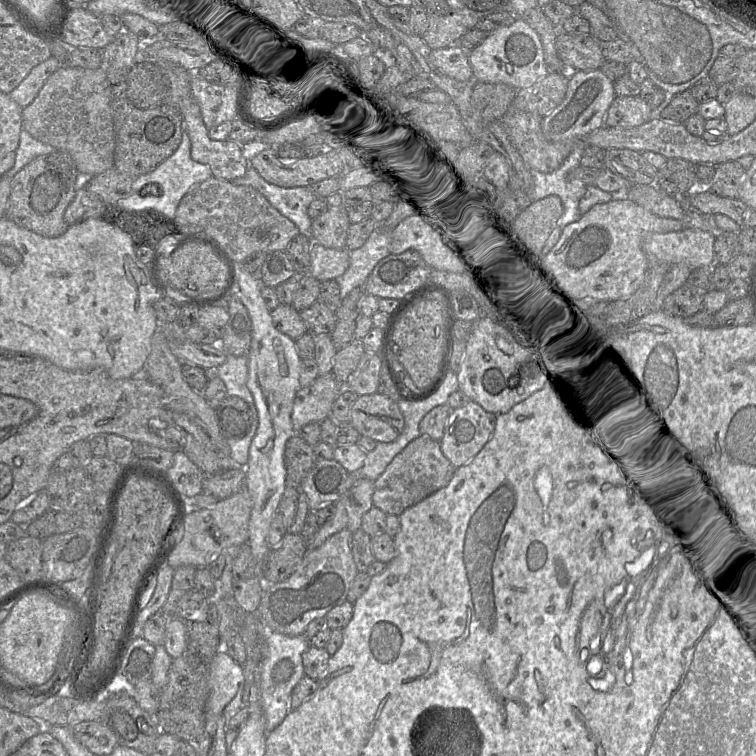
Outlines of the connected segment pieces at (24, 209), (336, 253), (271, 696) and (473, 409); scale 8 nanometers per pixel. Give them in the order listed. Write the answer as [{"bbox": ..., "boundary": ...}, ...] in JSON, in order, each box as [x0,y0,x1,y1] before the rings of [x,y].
[{"bbox":[5,149,78,237],"boundary":[[[60,149],[38,155],[21,168],[12,178],[5,216],[17,225],[46,237],[62,235],[68,228],[64,214],[76,193],[78,175],[71,155]]]},{"bbox":[309,242,350,282],"boundary":[[[313,242],[310,249],[309,275],[319,282],[335,280],[343,275],[350,264],[347,248],[328,248]]]},{"bbox":[260,631,311,738],"boundary":[[[273,631],[266,642],[266,657],[263,660],[260,676],[260,696],[266,718],[266,738],[284,721],[291,711],[291,694],[294,687],[305,675],[302,655],[309,646],[311,646],[310,640],[305,633],[287,636]]]},{"bbox":[440,400,498,468],"boundary":[[[472,400],[463,407],[452,409],[440,445],[442,452],[455,468],[470,462],[491,439],[497,417],[498,415],[486,411]]]}]

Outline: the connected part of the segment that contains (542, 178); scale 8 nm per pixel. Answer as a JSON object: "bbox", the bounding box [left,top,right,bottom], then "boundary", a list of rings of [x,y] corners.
{"bbox":[531,140,589,261],"boundary":[[[577,140],[571,153],[564,163],[555,171],[543,173],[531,169],[531,202],[536,202],[545,197],[556,195],[563,204],[563,214],[558,219],[557,224],[546,241],[540,253],[540,261],[559,240],[563,229],[570,223],[579,220],[581,217],[579,211],[580,199],[585,195],[587,186],[577,179],[569,179],[569,173],[581,166],[581,157],[584,149],[589,146],[584,140]]]}

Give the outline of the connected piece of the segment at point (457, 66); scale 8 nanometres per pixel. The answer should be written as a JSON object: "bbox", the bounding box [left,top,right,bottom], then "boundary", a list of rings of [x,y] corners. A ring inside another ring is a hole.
{"bbox":[430,45,474,82],"boundary":[[[458,45],[431,50],[430,60],[433,66],[446,76],[461,82],[474,81],[468,54]]]}

